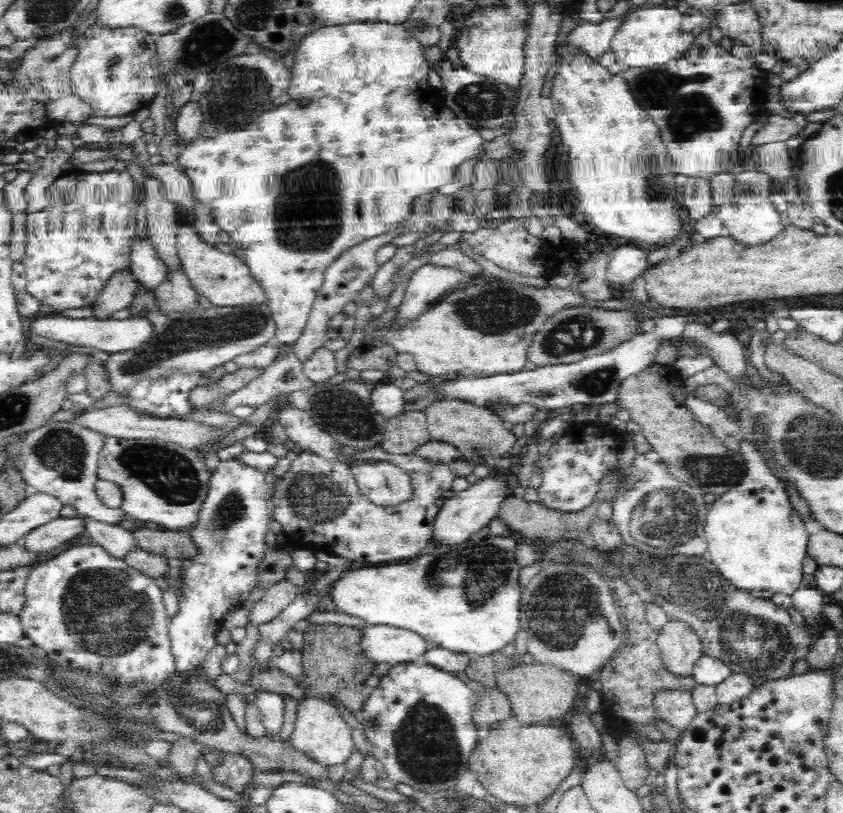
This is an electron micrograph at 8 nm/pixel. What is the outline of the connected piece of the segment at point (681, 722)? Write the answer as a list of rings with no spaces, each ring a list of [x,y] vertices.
[[[663,691],[656,695],[654,707],[664,722],[681,731],[694,720],[694,716],[698,713],[689,691]]]

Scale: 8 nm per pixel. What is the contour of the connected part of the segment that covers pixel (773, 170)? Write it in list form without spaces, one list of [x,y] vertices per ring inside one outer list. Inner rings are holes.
[[[784,142],[762,144],[754,150],[755,162],[761,172],[766,172],[773,179],[774,192],[783,188],[786,178],[791,177],[792,164],[789,147]]]

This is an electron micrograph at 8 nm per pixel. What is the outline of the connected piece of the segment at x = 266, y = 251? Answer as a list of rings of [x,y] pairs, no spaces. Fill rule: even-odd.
[[[349,22],[348,24],[338,25],[338,26],[328,26],[328,28],[320,28],[320,30],[314,30],[310,32],[298,46],[296,50],[296,56],[294,56],[294,64],[291,64],[290,71],[290,84],[287,88],[288,96],[290,96],[290,102],[288,104],[281,104],[278,106],[273,106],[268,111],[264,112],[247,124],[247,126],[242,130],[236,130],[232,133],[219,133],[214,138],[201,138],[194,140],[187,148],[184,148],[180,152],[180,156],[176,158],[175,165],[180,168],[181,171],[186,172],[186,176],[193,186],[193,196],[204,205],[207,205],[212,210],[212,215],[214,221],[218,223],[220,230],[224,230],[230,236],[228,243],[234,247],[234,255],[238,258],[245,259],[246,263],[253,272],[255,280],[261,282],[261,286],[266,291],[268,299],[270,299],[270,312],[272,313],[272,318],[275,320],[275,332],[274,339],[281,346],[292,346],[296,343],[296,340],[300,338],[305,324],[307,323],[307,318],[310,312],[310,307],[312,306],[312,301],[315,299],[316,293],[320,290],[323,282],[324,270],[328,268],[328,265],[345,250],[348,250],[351,246],[360,244],[360,242],[366,239],[371,239],[381,234],[384,234],[387,230],[393,229],[400,221],[409,220],[413,215],[413,202],[417,197],[421,195],[428,194],[430,192],[437,191],[440,187],[448,185],[455,180],[455,169],[462,165],[464,162],[470,158],[474,158],[474,154],[480,150],[480,146],[483,144],[483,139],[481,138],[479,132],[474,126],[470,126],[468,122],[458,118],[448,107],[443,106],[442,110],[438,110],[438,120],[436,120],[436,110],[432,106],[432,102],[428,102],[428,90],[422,90],[422,84],[428,84],[428,70],[431,69],[431,65],[428,64],[428,60],[424,57],[425,46],[417,39],[414,38],[413,34],[410,34],[403,25],[389,25],[384,22]]]

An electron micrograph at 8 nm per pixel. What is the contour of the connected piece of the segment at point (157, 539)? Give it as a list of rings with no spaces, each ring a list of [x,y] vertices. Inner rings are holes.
[[[142,528],[133,530],[134,537],[138,539],[138,548],[163,556],[176,558],[176,560],[194,560],[198,556],[198,545],[189,533],[182,534],[172,530],[154,530]]]

